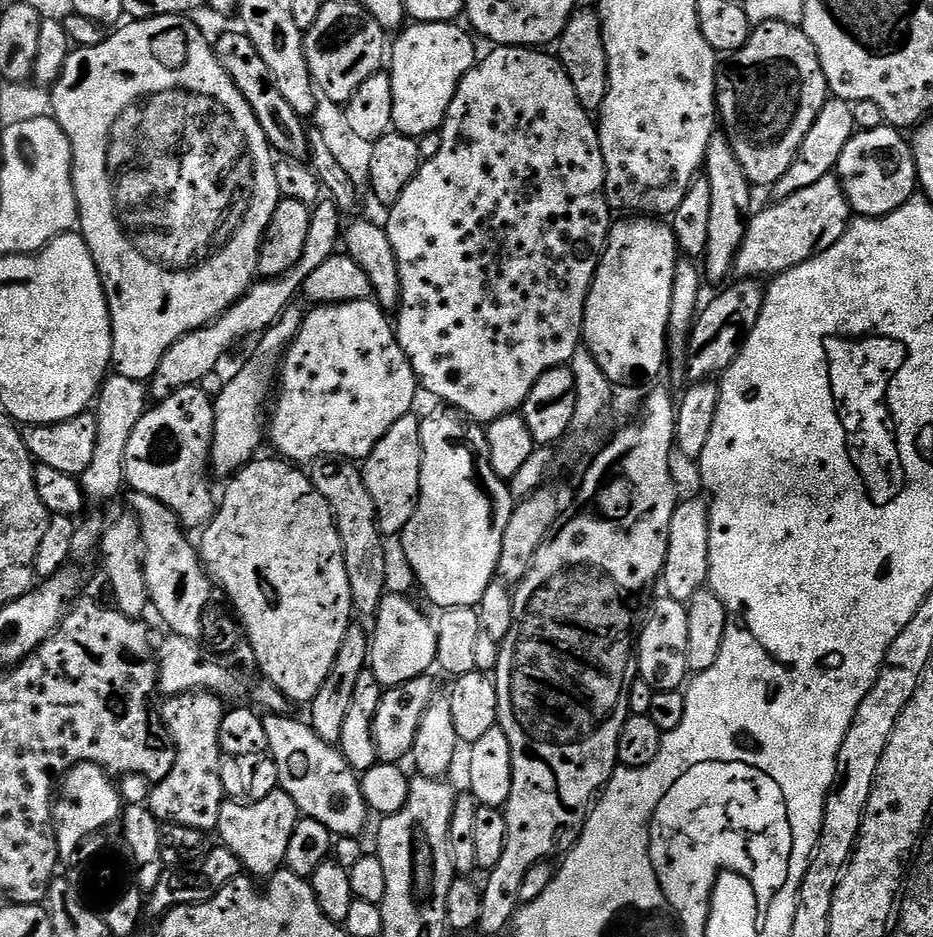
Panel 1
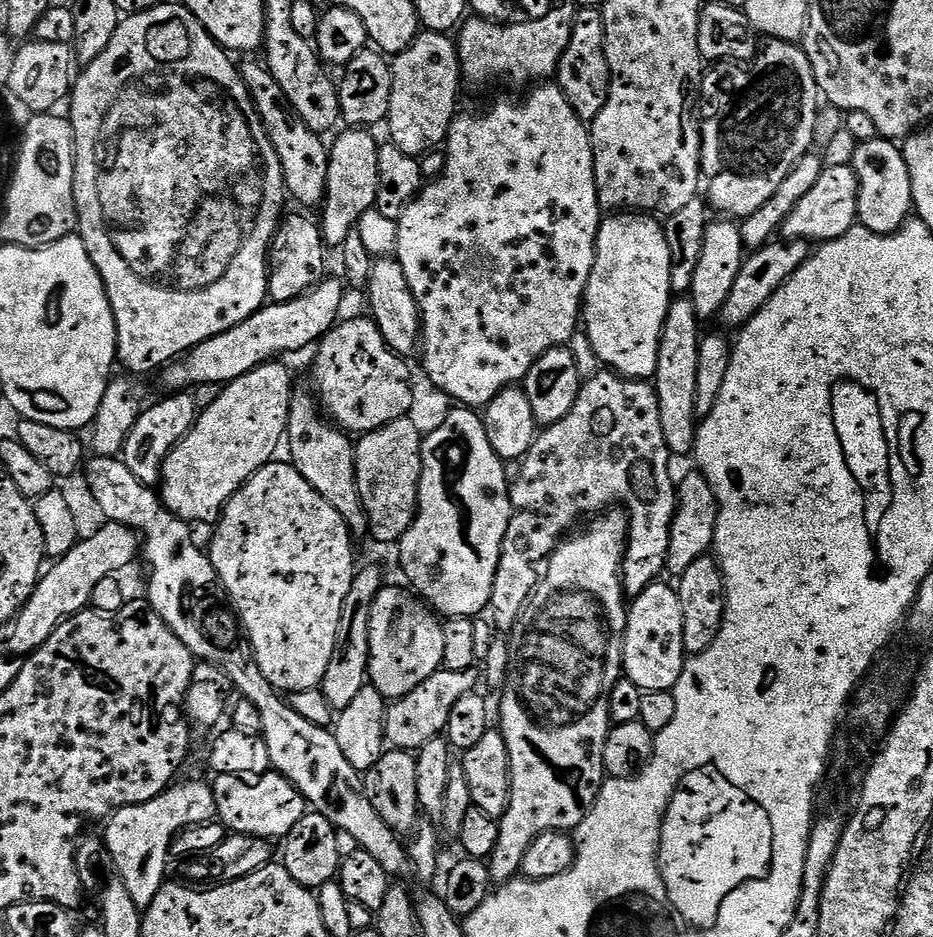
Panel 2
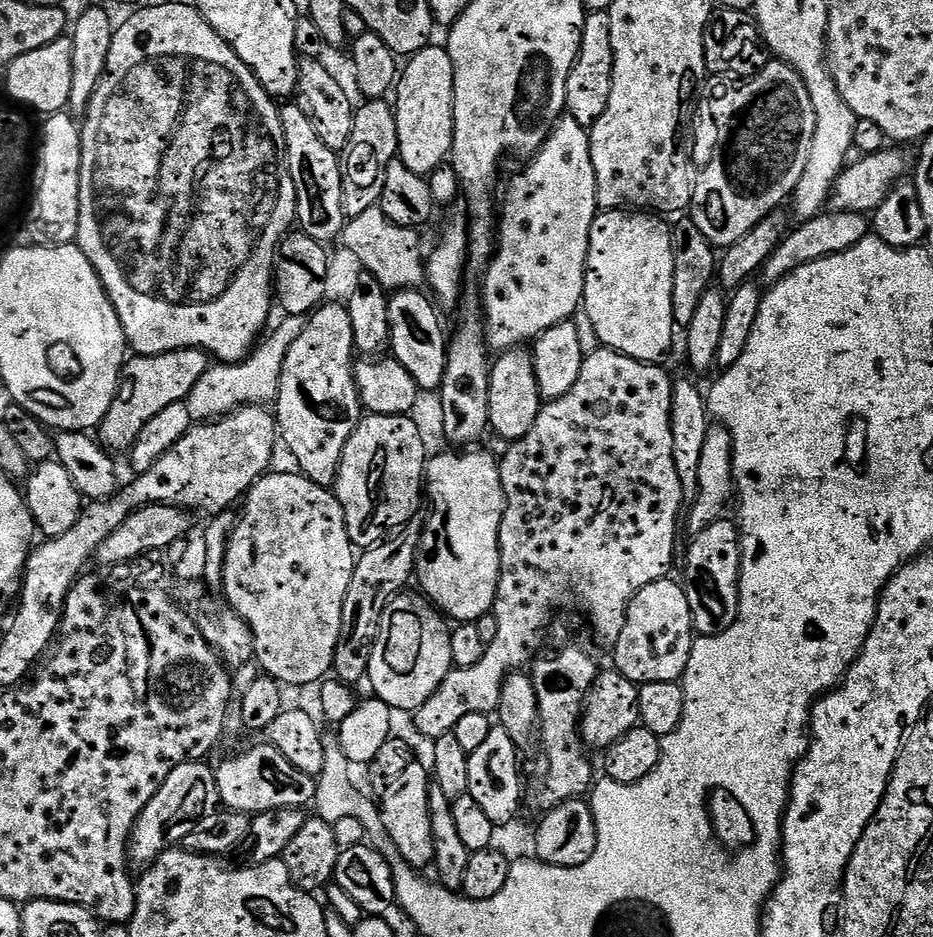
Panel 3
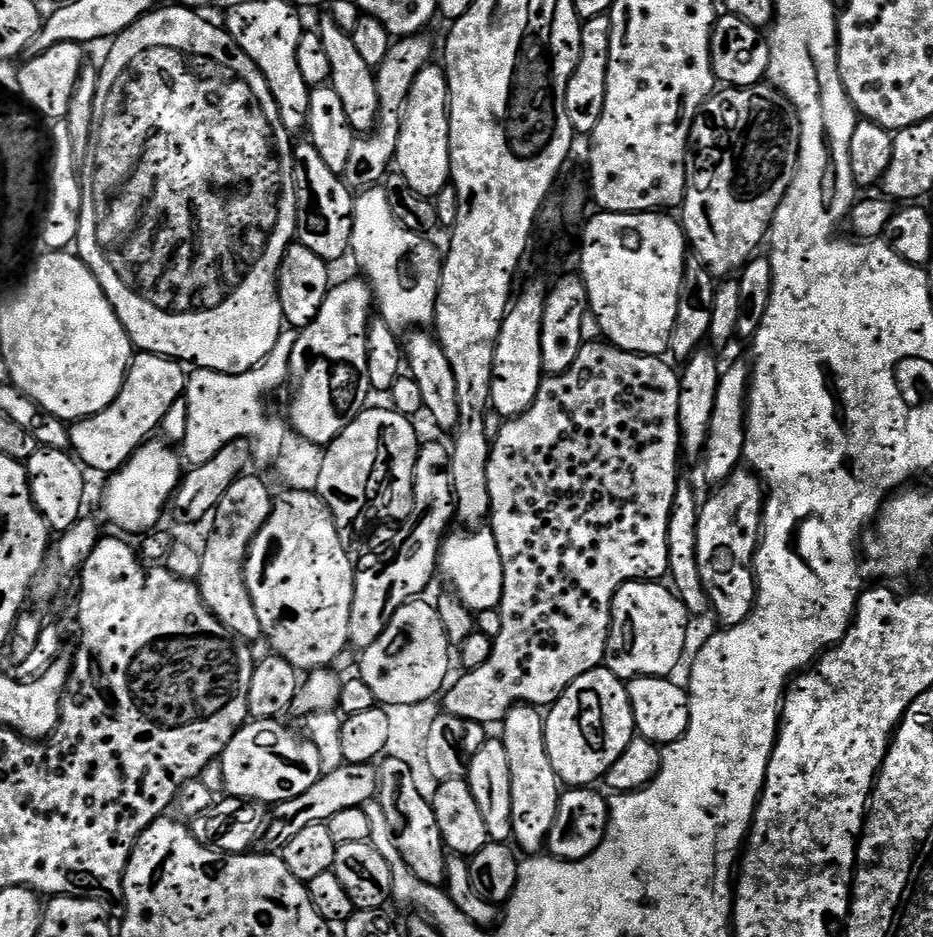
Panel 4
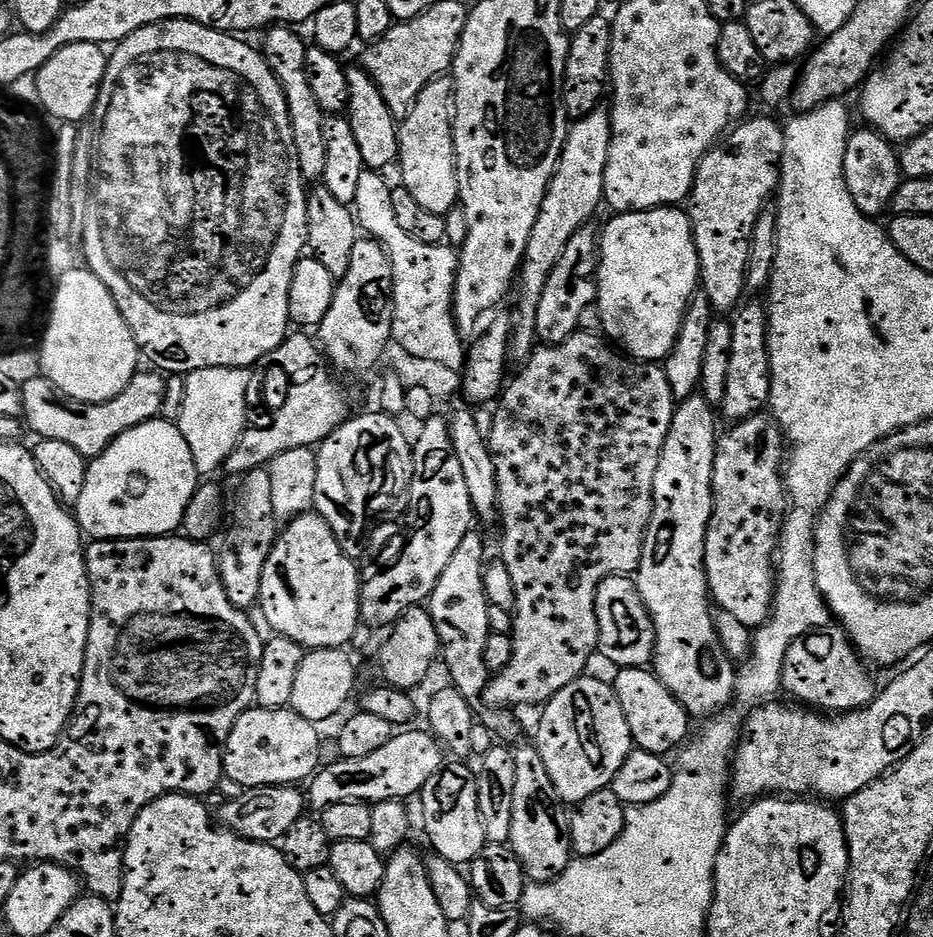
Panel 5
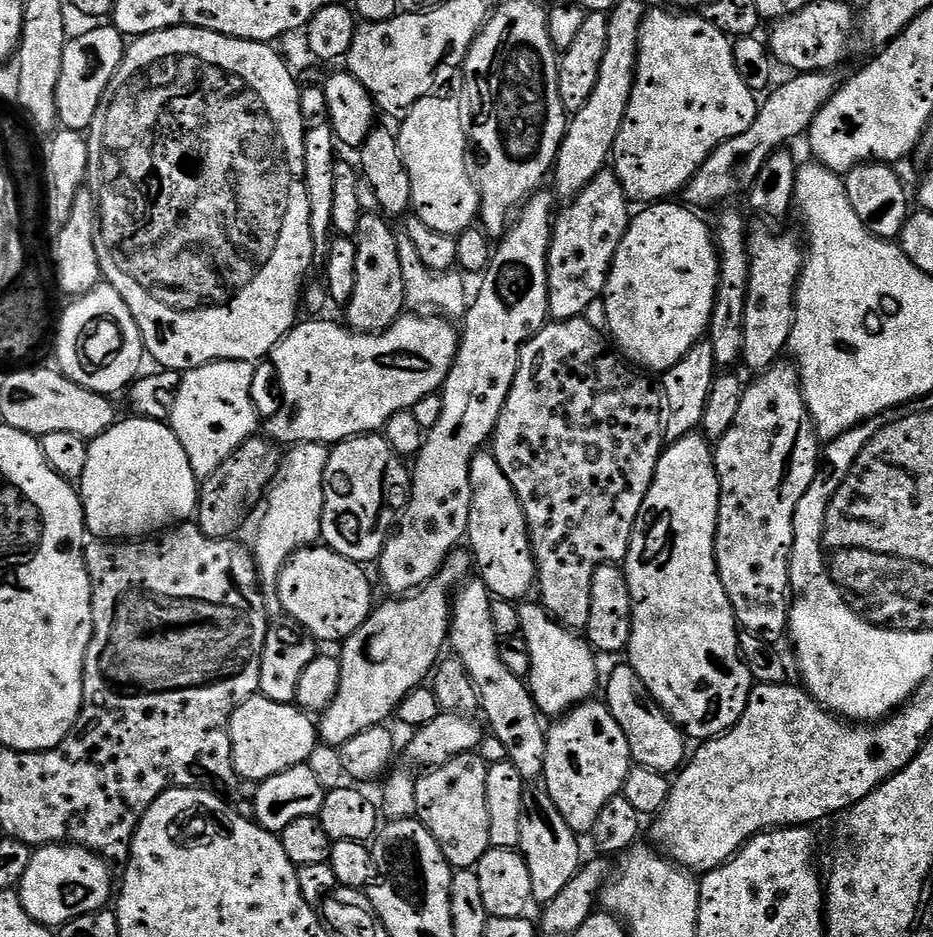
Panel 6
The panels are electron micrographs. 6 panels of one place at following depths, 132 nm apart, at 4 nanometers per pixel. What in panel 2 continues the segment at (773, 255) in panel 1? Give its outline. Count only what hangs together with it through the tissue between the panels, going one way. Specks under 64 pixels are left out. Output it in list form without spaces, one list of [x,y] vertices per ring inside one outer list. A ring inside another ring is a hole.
[[[851,163],[831,164],[825,167],[824,172],[814,182],[814,190],[798,202],[794,208],[794,214],[786,218],[782,229],[782,236],[785,240],[836,240],[839,236],[844,236],[852,227],[857,227],[858,217],[858,196],[860,194],[860,182],[856,177],[856,171]]]

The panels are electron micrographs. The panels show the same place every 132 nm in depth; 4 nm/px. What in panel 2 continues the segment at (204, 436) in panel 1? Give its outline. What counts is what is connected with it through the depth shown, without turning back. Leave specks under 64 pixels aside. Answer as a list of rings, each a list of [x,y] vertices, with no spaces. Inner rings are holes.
[[[168,394],[165,400],[152,404],[143,409],[134,422],[130,434],[124,443],[122,459],[124,465],[143,484],[156,486],[160,483],[160,473],[164,470],[164,459],[170,454],[170,450],[186,433],[192,429],[192,424],[198,415],[198,405],[195,395],[192,394]]]

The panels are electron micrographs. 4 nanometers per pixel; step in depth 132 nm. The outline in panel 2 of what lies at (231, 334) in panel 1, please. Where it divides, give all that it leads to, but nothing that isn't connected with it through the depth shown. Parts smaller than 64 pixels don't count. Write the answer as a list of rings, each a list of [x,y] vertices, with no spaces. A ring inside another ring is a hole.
[[[352,126],[330,144],[328,157],[328,195],[322,205],[324,220],[319,221],[323,241],[329,249],[343,249],[346,238],[357,231],[357,224],[367,211],[375,209],[378,194],[378,154],[380,144],[371,136],[371,131],[360,126]]]

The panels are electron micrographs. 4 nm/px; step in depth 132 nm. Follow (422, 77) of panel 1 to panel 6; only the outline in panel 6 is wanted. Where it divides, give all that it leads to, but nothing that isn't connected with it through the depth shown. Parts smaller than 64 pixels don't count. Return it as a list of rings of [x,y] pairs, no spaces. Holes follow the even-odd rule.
[[[439,94],[423,96],[399,124],[400,153],[406,174],[410,174],[411,211],[430,230],[459,236],[477,223],[480,214],[480,189],[473,169],[468,169],[470,141],[461,101],[459,104],[454,97]]]

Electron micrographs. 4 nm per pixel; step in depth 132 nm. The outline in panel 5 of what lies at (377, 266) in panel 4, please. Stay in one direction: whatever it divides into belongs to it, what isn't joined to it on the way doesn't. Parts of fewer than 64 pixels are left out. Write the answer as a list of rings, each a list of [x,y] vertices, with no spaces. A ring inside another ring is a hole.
[[[366,170],[358,182],[358,193],[352,205],[357,225],[387,250],[394,270],[395,312],[392,339],[412,356],[438,362],[441,369],[456,374],[466,367],[466,348],[460,345],[462,333],[456,327],[452,299],[456,293],[456,275],[460,258],[455,247],[447,243],[428,244],[410,237],[394,215],[392,188],[381,173]]]

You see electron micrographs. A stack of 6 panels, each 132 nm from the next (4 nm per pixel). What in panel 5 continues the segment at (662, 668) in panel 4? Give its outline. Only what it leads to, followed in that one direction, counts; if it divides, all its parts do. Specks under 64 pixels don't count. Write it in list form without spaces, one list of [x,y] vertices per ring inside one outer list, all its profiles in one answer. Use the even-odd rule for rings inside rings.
[[[622,575],[611,576],[602,581],[596,595],[596,613],[600,635],[598,652],[601,657],[604,655],[610,663],[616,664],[617,669],[642,668],[653,663],[656,654],[656,631],[636,588],[635,579]]]

